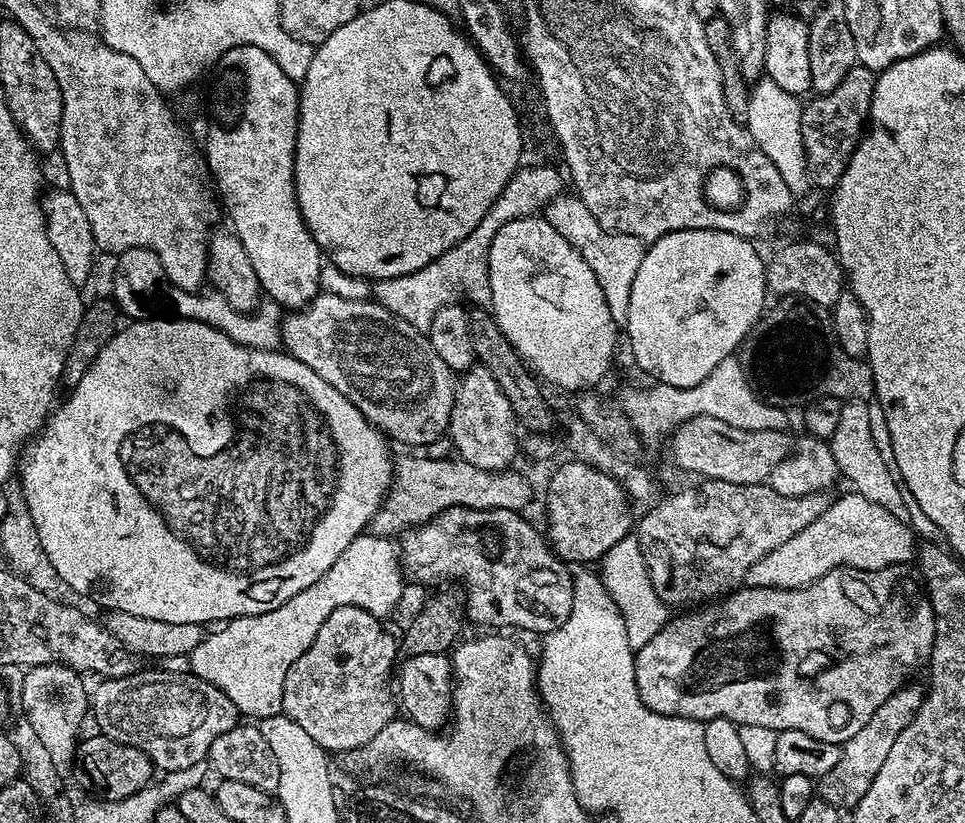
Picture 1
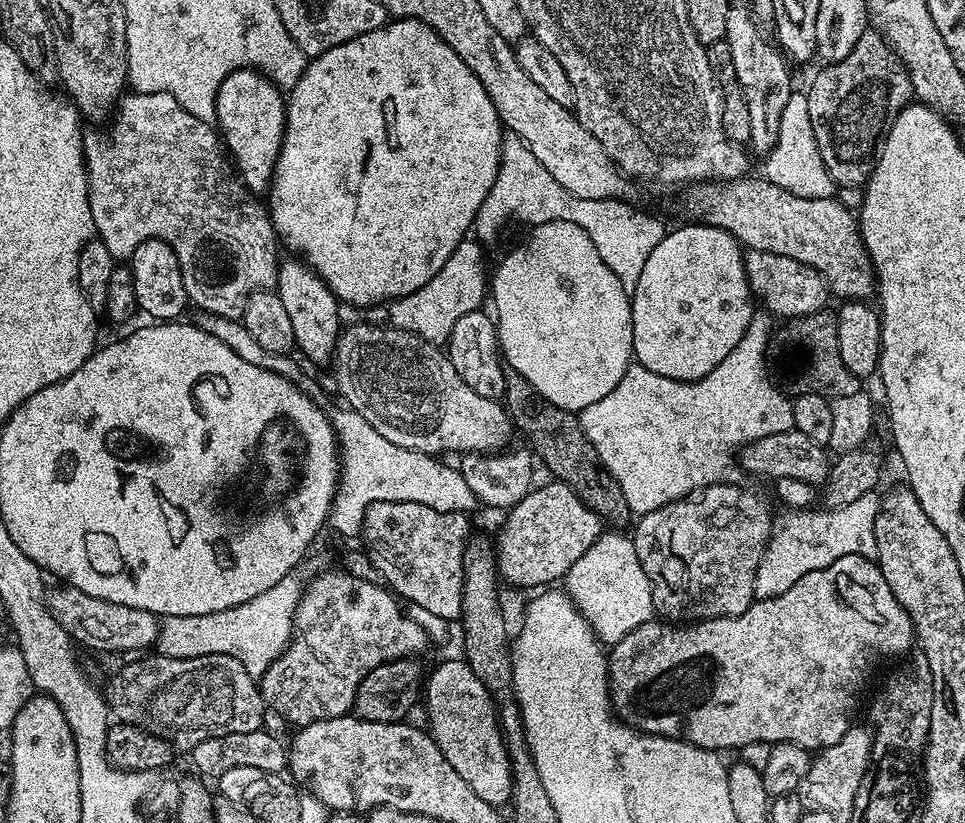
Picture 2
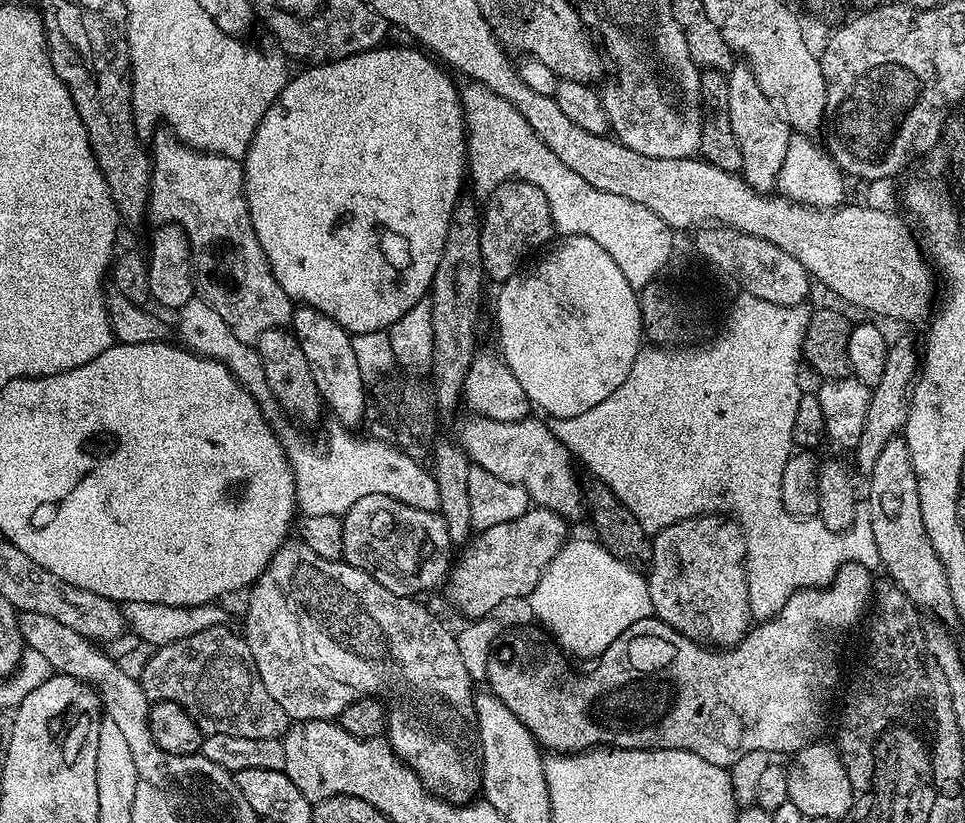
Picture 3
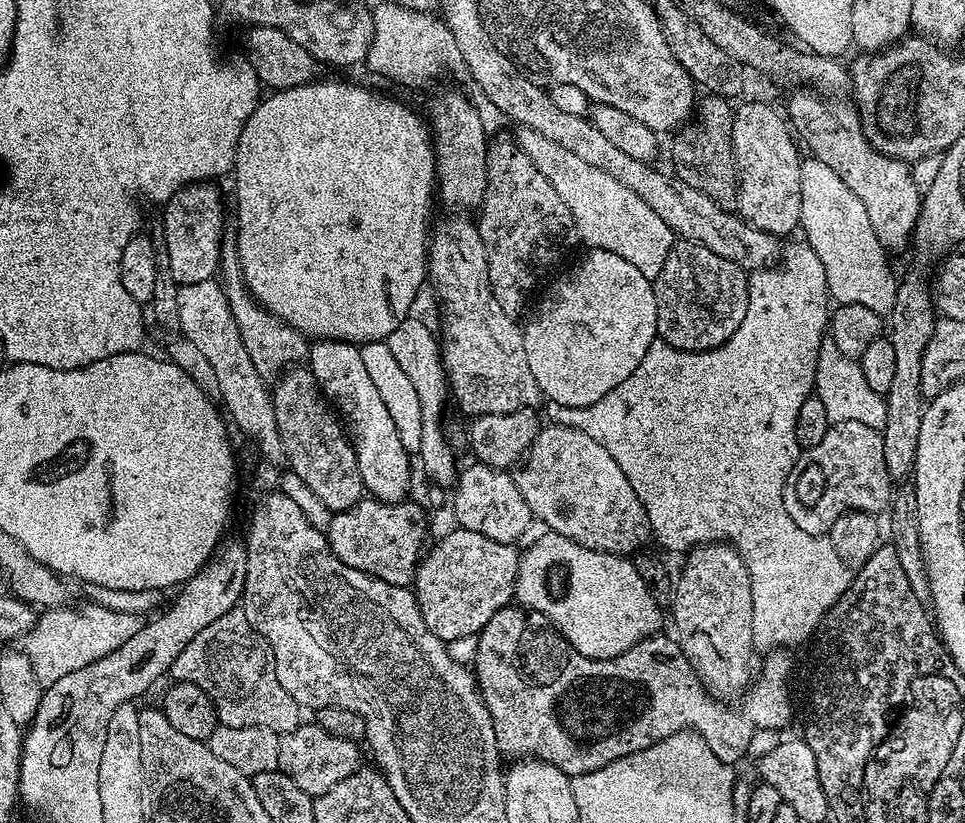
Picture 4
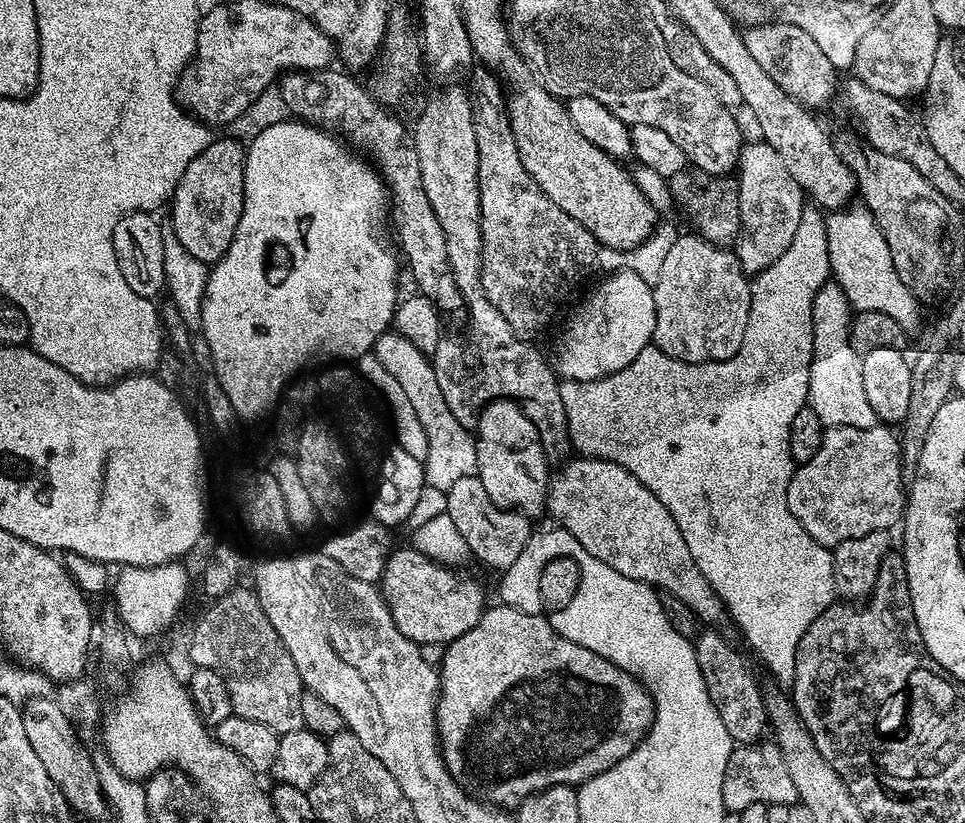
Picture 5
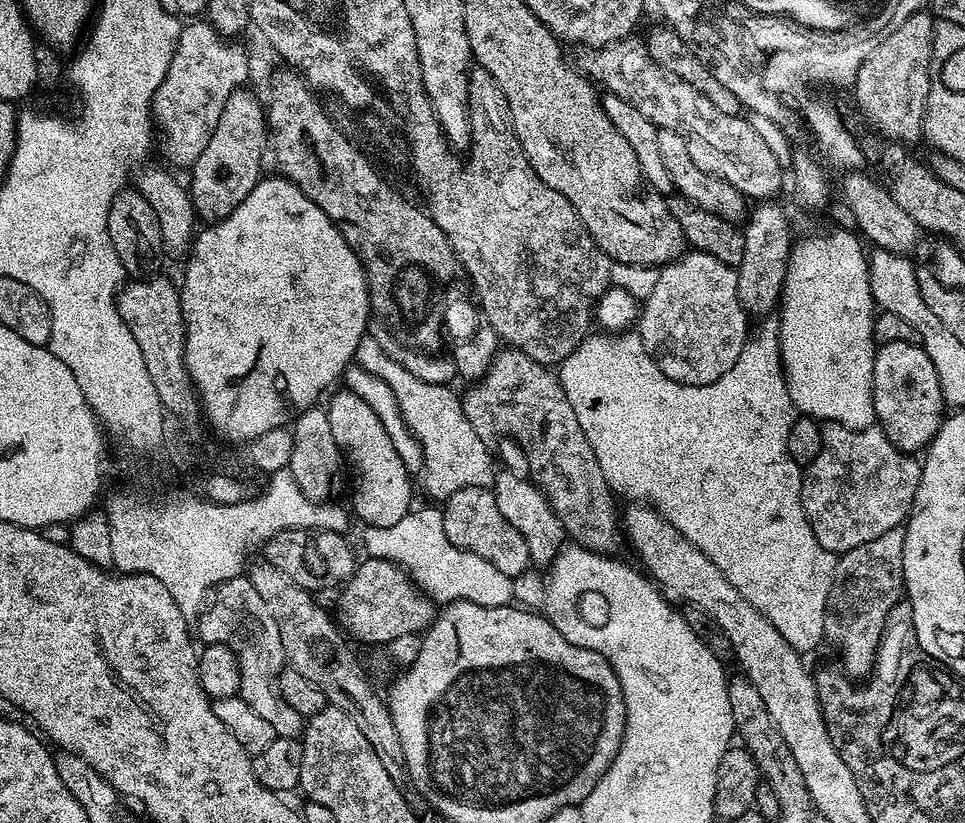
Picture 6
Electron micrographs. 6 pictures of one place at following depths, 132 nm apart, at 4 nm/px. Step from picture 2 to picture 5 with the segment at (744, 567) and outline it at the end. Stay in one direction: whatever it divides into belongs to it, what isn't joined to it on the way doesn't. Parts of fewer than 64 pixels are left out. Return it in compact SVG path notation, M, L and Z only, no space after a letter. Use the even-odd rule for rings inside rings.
M704 630L700 637L695 637L698 664L702 670L702 678L706 678L706 690L725 724L726 730L732 735L733 741L740 746L752 746L769 727L766 696L760 693L756 685L756 676L748 665L748 660L723 636L720 630Z

